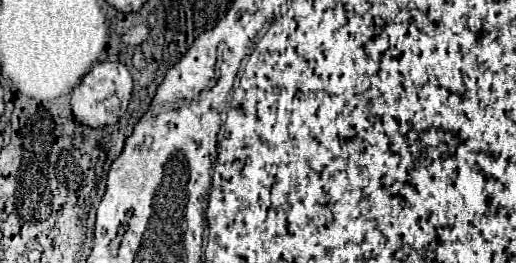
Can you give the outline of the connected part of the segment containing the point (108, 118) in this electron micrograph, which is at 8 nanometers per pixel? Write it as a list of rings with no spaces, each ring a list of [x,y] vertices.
[[[102,61],[98,63],[88,75],[84,75],[82,83],[72,91],[72,113],[80,125],[86,127],[104,127],[118,123],[128,109],[128,103],[132,101],[132,77],[124,63],[120,61]]]

